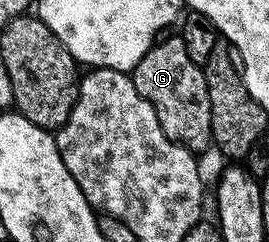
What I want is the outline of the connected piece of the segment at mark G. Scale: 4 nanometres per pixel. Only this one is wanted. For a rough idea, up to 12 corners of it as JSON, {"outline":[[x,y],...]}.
{"outline":[[182,37],[135,65],[137,92],[165,136],[212,145],[207,77]]}

